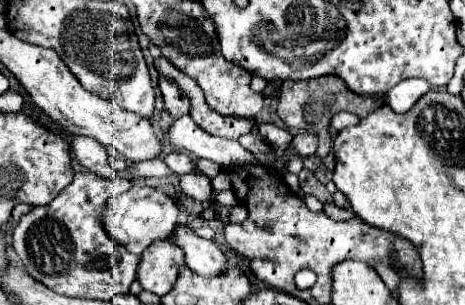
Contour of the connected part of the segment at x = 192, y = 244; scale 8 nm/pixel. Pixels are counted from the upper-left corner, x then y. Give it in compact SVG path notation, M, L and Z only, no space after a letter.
M176 225L170 237L172 243L178 243L184 251L186 265L204 277L218 277L224 271L226 257L214 241L202 239L190 225Z

